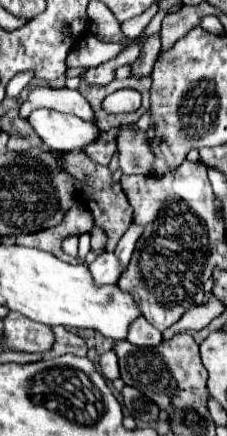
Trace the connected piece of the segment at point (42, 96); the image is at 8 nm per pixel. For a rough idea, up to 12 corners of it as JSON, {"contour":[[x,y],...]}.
{"contour":[[36,87],[20,107],[54,109],[94,123],[86,99],[72,89]]}

